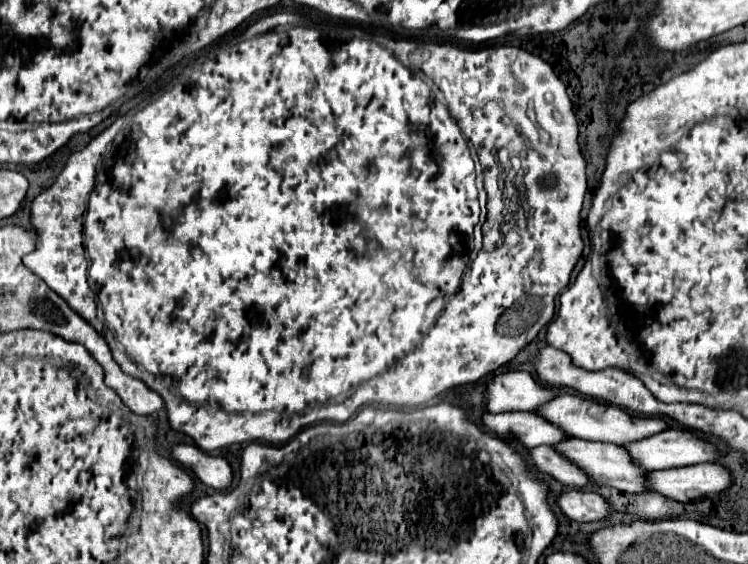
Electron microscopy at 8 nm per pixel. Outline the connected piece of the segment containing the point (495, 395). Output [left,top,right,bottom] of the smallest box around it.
[484,371,556,413]

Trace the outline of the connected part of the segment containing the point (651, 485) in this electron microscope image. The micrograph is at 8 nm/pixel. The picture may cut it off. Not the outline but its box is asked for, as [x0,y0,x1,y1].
[644,463,730,501]

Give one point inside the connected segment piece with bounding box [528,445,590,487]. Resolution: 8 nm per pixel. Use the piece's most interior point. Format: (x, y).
(546, 462)

